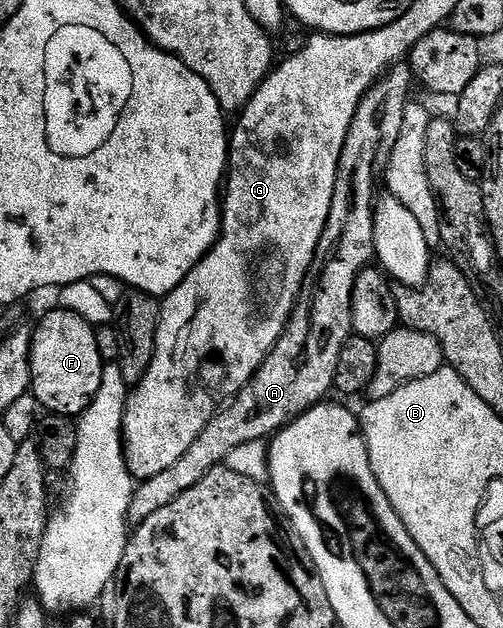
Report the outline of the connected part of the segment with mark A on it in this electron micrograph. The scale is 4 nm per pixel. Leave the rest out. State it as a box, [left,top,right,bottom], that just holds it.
[129,65,412,525]

